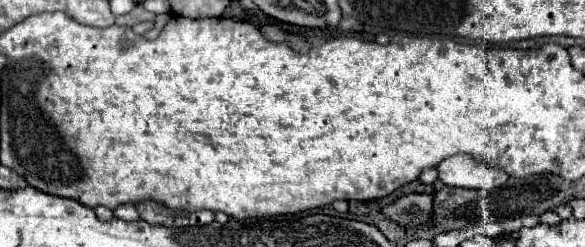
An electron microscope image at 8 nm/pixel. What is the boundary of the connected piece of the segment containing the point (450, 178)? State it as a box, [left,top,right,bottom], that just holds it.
[437,155,509,189]

